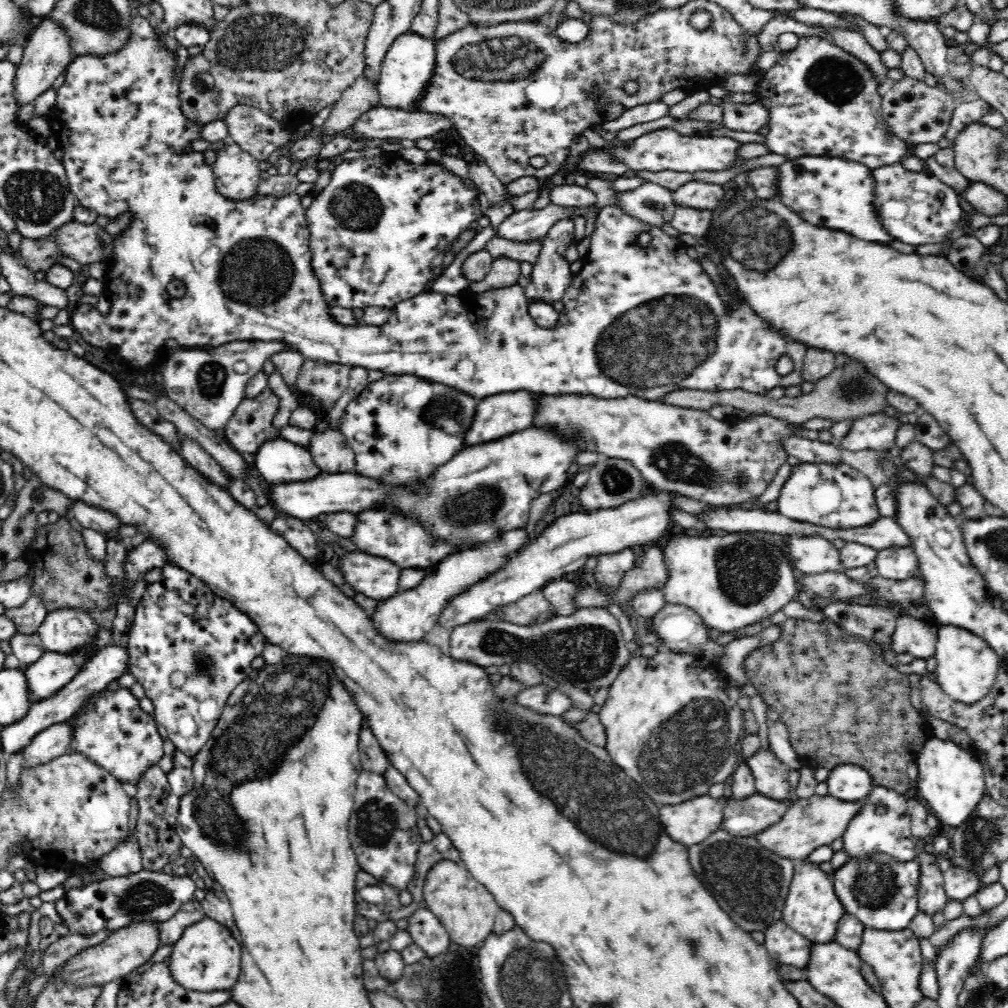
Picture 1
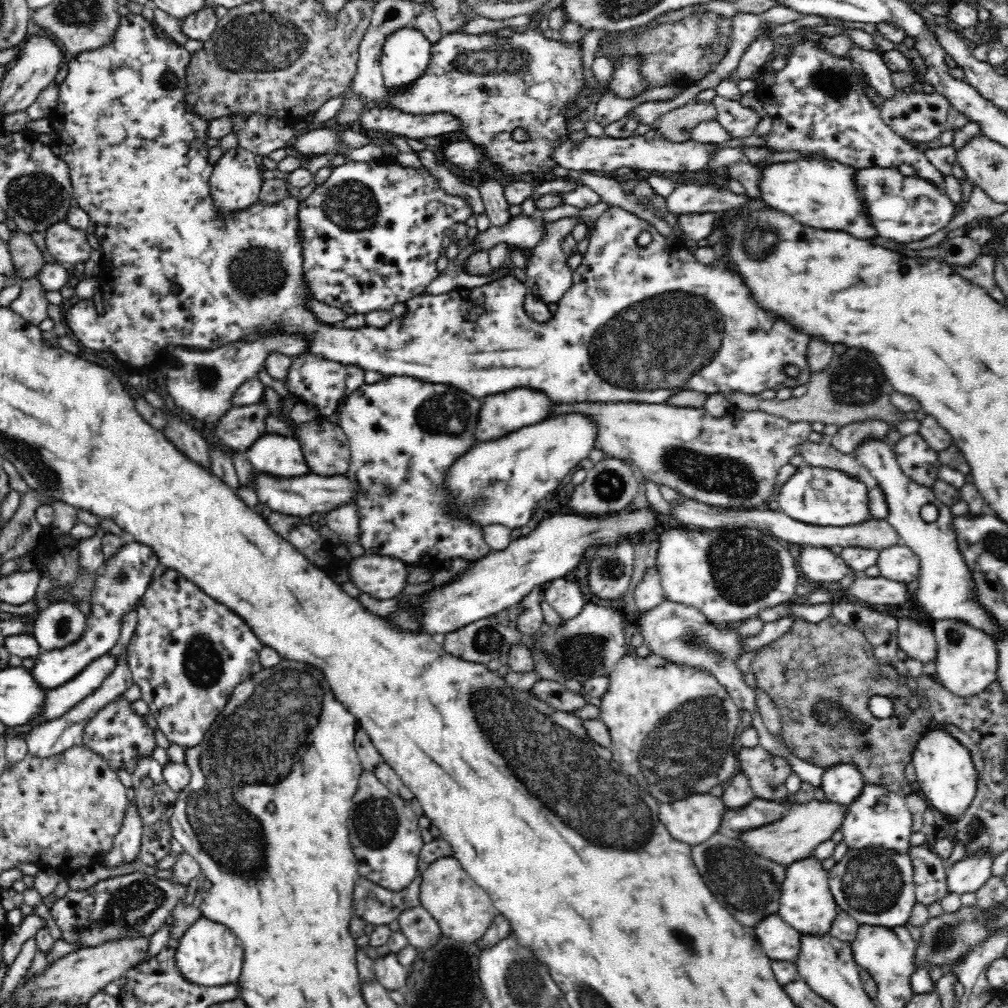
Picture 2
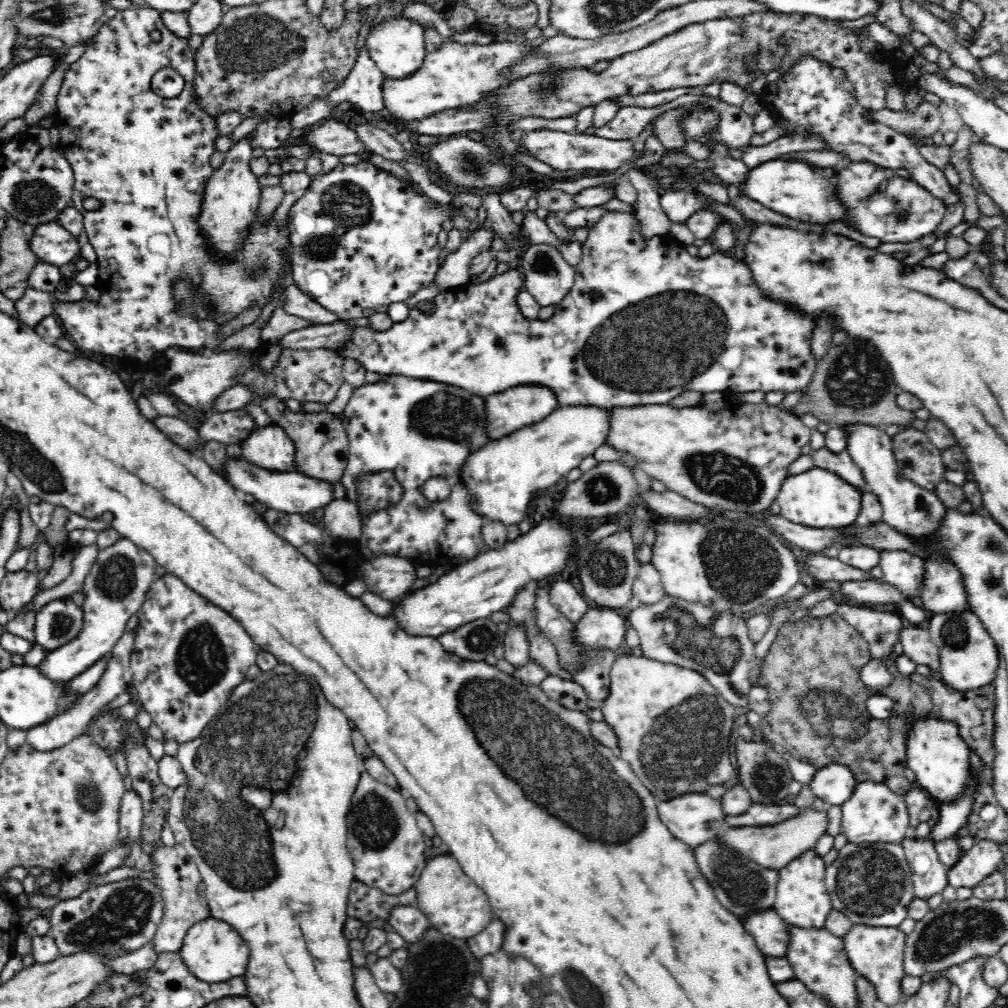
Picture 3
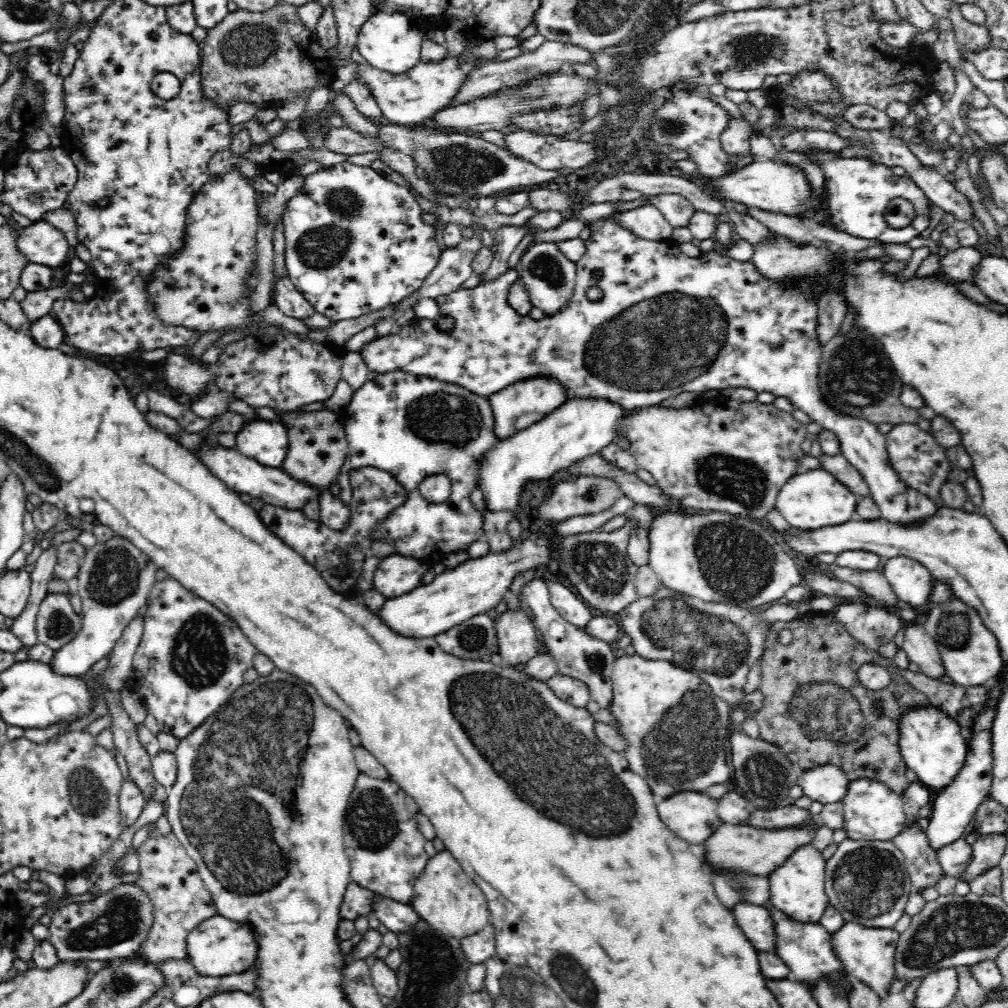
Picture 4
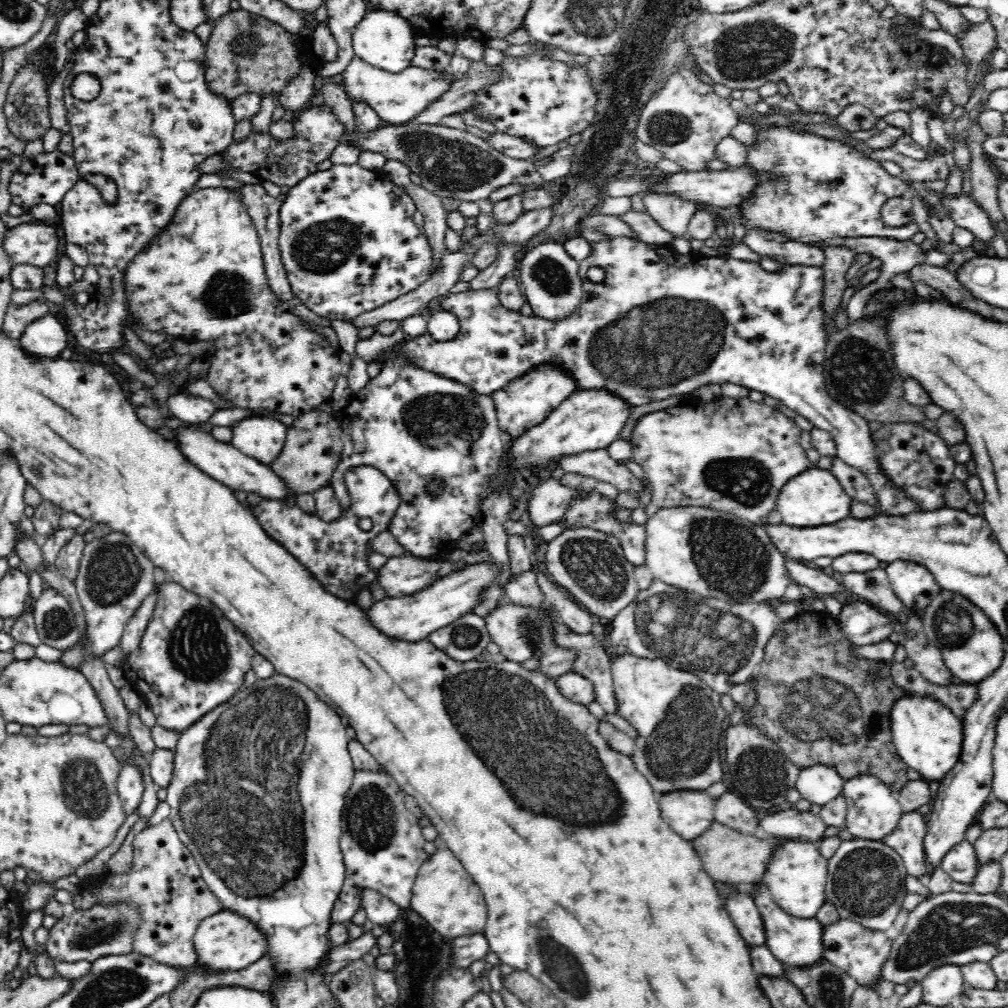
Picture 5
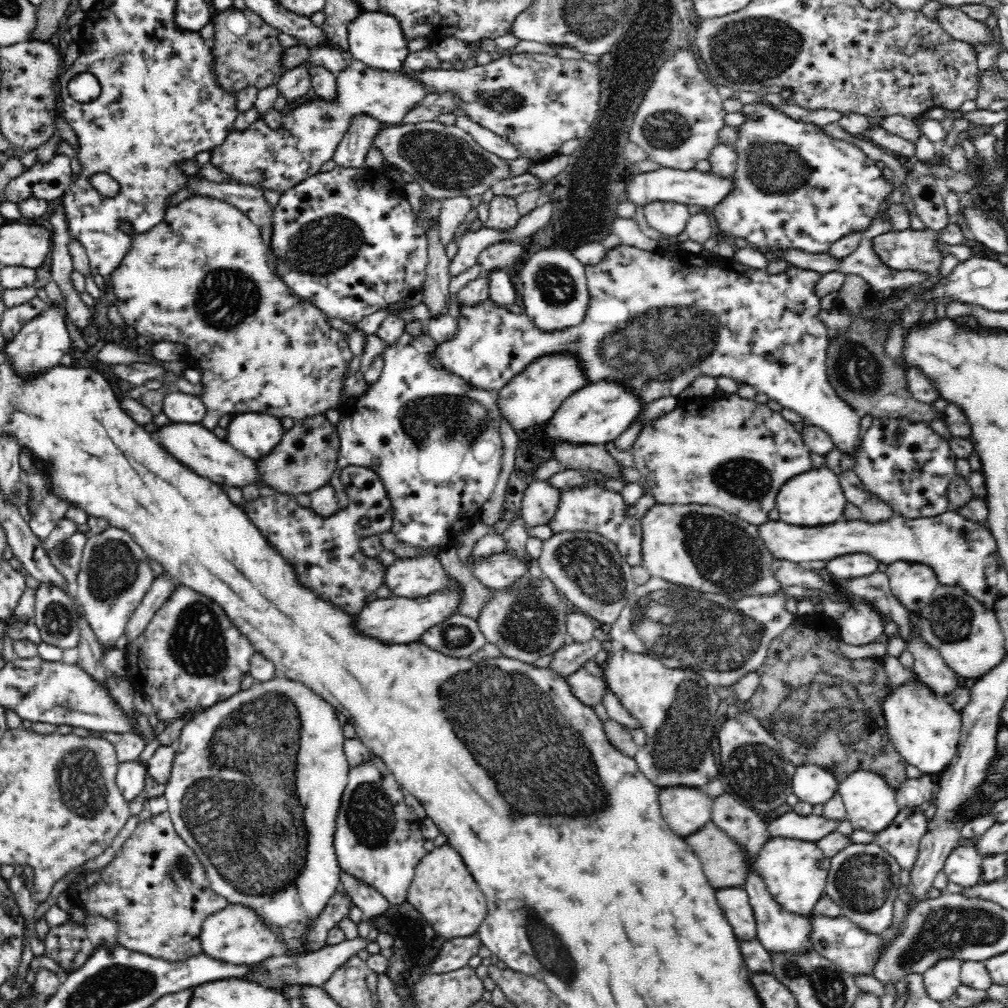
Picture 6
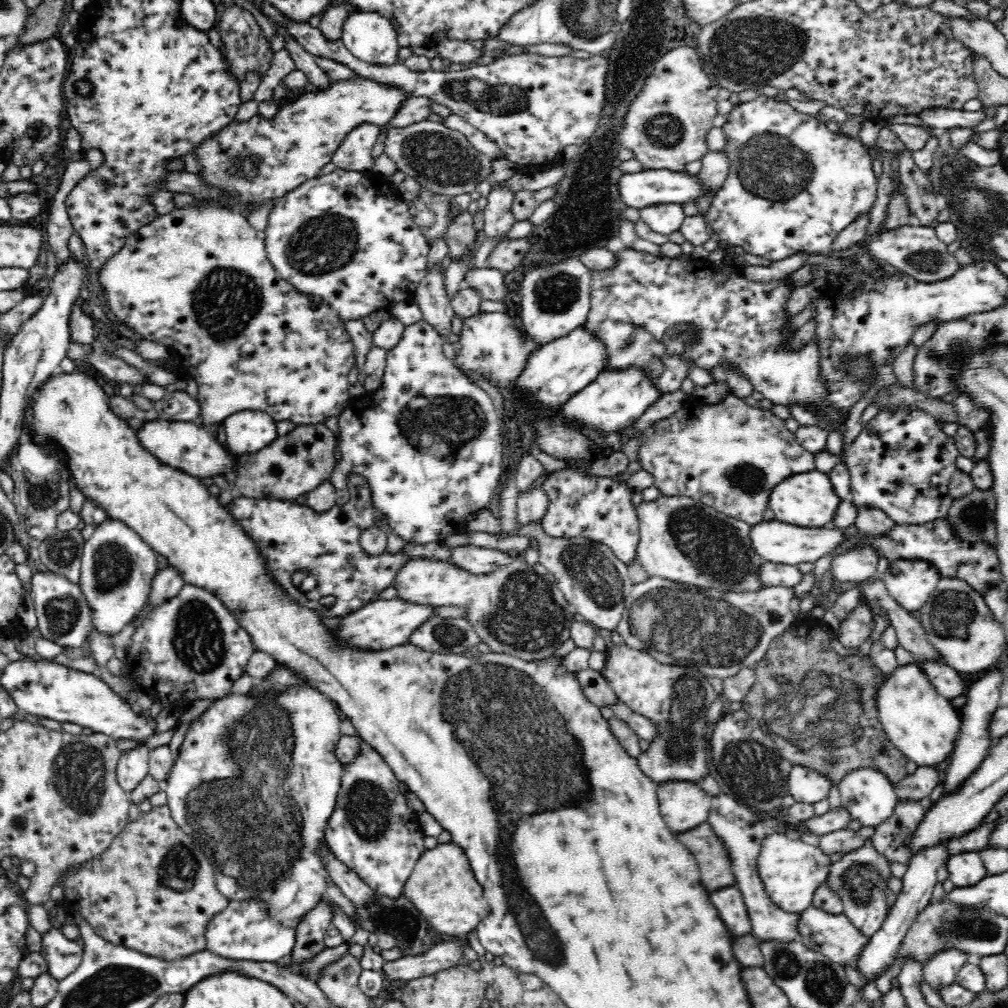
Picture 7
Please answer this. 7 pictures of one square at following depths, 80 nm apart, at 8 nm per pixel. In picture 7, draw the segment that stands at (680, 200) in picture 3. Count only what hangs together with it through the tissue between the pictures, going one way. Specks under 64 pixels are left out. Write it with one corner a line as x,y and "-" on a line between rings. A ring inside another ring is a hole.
656,204
639,210
640,218
649,225
653,231
669,235
679,230
685,215
681,204

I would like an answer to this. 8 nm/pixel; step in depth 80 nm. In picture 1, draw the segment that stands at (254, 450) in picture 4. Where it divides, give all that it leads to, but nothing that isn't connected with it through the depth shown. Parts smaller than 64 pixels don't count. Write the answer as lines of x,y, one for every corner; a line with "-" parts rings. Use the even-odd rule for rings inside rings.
272,437
248,459
267,482
298,482
320,474
312,455
302,445

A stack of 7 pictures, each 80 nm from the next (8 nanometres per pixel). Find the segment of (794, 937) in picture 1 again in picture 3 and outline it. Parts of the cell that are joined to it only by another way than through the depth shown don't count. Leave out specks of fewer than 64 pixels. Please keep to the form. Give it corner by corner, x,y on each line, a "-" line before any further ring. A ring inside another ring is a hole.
773,909
755,911
740,920
765,955
784,957
790,935
785,921

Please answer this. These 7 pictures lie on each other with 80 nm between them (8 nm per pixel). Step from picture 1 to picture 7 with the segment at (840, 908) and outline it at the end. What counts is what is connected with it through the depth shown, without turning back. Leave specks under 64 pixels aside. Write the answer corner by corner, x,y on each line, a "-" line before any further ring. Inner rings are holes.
780,832
770,833
763,841
757,860
757,870
768,897
775,906
790,914
802,913
813,906
812,894
827,880
831,866
828,856
818,845
791,838

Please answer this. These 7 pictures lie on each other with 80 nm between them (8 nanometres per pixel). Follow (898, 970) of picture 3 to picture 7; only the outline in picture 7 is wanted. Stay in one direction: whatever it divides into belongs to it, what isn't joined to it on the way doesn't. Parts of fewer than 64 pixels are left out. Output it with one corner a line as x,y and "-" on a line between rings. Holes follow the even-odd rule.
810,906
802,913
798,913
797,916
799,920
796,922
796,927
798,927
800,940
812,950
824,954
832,962
841,965
848,964
848,962
852,964
852,962
856,962
860,958
858,954
868,944
869,936
860,932
856,925
852,925
851,921
844,914
834,915
825,912
823,909

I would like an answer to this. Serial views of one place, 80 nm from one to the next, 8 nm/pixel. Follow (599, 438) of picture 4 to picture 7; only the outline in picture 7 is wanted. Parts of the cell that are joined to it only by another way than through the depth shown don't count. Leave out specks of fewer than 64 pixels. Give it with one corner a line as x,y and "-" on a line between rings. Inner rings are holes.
632,366
623,370
604,370
584,390
572,395
561,409
566,419
584,424
580,428
590,428
606,436
606,434
620,434
632,426
646,409
660,400
661,396
664,396
664,393
658,391
652,377
641,368

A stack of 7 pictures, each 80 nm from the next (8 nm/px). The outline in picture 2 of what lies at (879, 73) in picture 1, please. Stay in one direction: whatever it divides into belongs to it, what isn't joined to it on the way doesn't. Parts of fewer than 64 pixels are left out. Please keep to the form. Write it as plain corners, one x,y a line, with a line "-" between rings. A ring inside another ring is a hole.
853,44
851,56
855,59
860,69
867,74
869,84
879,92
884,99
893,99
897,93
897,88
892,82
892,71
887,67
884,59
878,54
864,50

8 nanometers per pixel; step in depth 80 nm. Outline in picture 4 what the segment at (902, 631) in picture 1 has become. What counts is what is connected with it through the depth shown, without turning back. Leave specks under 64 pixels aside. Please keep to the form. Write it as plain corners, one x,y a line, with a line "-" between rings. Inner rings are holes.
920,623
906,625
902,648
906,651
909,660
917,664
919,672
924,675
932,679
940,679
947,673
935,641

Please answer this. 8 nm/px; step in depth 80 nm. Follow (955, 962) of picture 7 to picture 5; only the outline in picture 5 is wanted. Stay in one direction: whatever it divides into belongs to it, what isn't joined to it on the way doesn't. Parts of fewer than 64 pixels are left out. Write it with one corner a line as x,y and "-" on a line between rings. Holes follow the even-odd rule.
942,964
934,968
922,981
923,1001
945,1007
965,988
960,965

